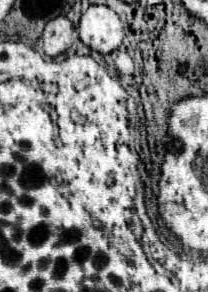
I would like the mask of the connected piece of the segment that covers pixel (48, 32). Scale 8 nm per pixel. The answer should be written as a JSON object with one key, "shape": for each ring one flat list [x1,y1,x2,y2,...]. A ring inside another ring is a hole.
{"shape":[[66,16,52,18,42,32,44,52,52,58,58,54,64,54,72,44,72,32,74,32,74,26]]}

